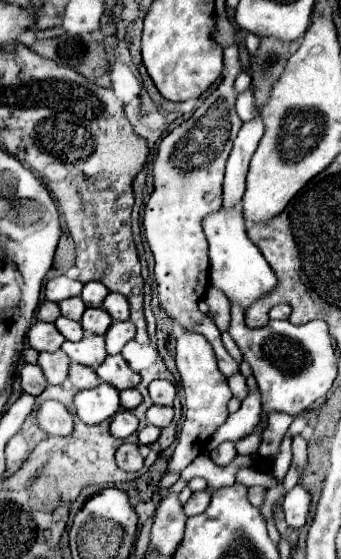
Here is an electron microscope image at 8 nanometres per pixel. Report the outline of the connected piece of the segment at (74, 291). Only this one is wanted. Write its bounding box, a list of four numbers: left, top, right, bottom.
[44,276,82,302]

